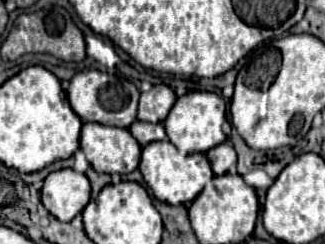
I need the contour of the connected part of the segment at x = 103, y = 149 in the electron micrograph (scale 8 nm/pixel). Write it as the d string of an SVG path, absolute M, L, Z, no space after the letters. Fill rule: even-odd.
M83 123L81 151L99 173L131 173L139 165L141 145L127 129L99 123Z

